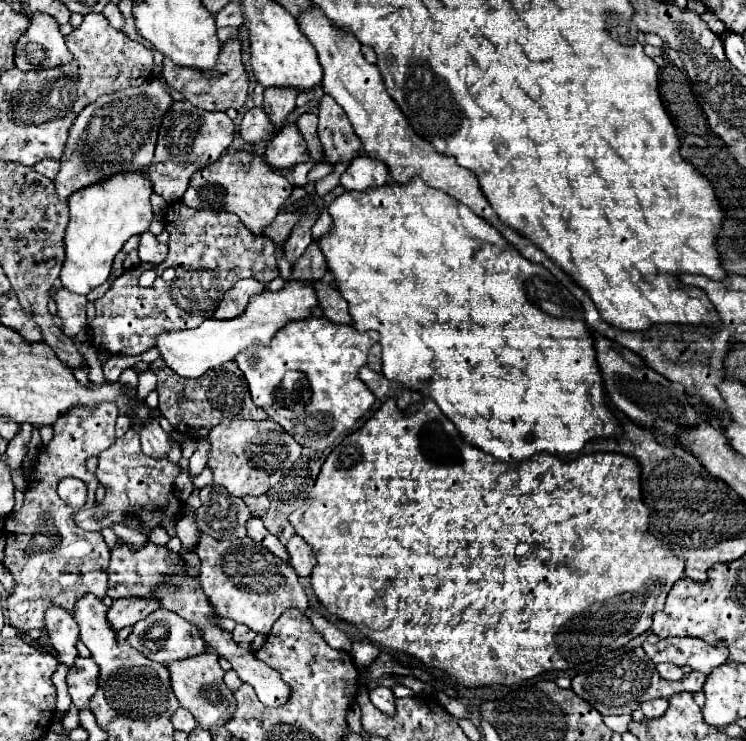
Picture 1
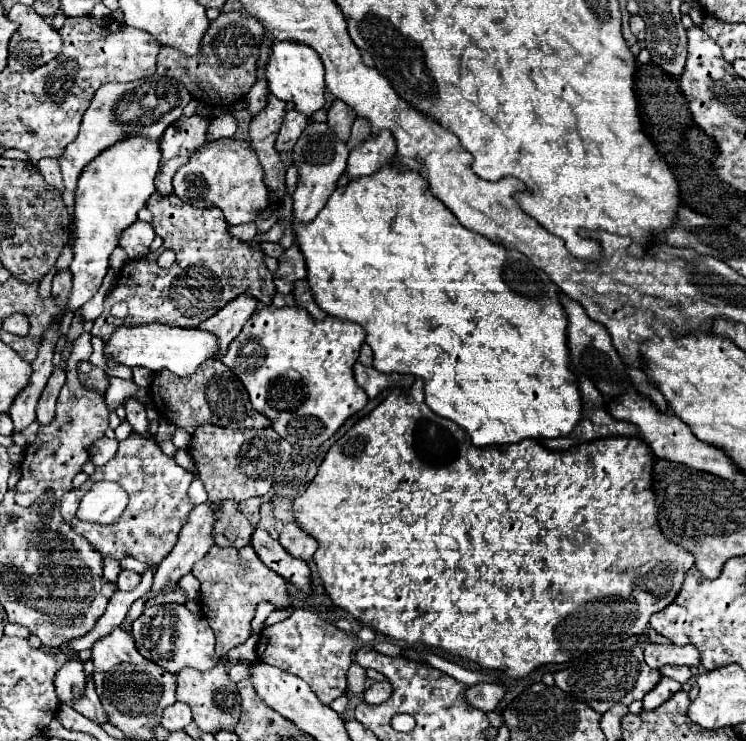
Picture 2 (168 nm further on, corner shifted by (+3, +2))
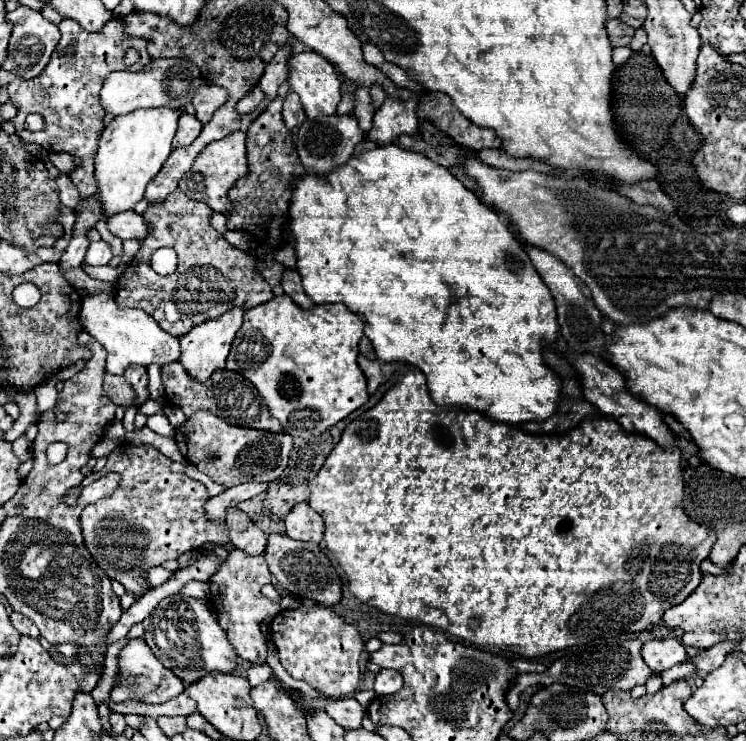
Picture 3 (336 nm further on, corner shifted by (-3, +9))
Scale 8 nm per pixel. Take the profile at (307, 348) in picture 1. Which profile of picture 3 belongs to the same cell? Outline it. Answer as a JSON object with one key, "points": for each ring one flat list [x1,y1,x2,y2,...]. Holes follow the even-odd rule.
{"points":[[281,295,245,311,243,325,235,335,227,357,227,369,241,373,257,387,261,397,267,401,271,415,275,415,283,423,283,431,287,431,291,437,311,439,319,437,323,431,333,427,337,421,345,419,349,413,359,409,369,399,365,375,357,365,357,345,361,337,361,317,347,311,343,303,301,309,295,307,295,303,287,299,287,295]]}

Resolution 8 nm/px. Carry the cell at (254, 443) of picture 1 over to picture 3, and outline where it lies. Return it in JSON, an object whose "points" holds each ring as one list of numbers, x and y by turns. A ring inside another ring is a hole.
{"points":[[197,411,179,425,175,431,175,443,189,463,225,487,235,487,247,481,275,481,287,467,289,451,293,447,293,439,287,433,271,435,267,431,233,427,209,411]]}

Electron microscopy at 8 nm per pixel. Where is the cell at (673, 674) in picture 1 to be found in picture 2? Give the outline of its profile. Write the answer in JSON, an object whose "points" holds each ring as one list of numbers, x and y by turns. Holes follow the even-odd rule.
{"points":[[663,666,661,668,661,674,667,676,667,678,677,680,681,684,685,684,691,678,691,670,687,666]]}

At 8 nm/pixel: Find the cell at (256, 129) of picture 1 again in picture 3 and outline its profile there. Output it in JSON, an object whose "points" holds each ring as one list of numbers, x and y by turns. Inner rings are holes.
{"points":[[287,41,285,47,281,47,275,57,271,59,271,63,267,65,259,87,263,87,263,93,273,99,277,97,277,89,283,81,287,81,287,67,289,67,289,59,291,59,291,41]]}

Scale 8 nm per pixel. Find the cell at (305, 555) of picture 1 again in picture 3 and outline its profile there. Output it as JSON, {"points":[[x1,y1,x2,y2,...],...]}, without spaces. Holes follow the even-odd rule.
{"points":[[307,501,297,503,289,515,285,517,285,527,287,527,287,535,291,539,299,539,299,541,311,541,311,543,319,543,325,531,325,523,323,517,313,511,309,507]]}

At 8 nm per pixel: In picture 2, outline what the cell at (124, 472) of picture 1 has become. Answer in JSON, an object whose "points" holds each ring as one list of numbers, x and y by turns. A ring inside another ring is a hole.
{"points":[[133,432,127,440,119,442,117,454,89,476,89,482,113,480,121,484,121,488,129,494,129,506,115,524,91,524,91,530,85,530,85,522,73,518,71,528,85,536,97,550,101,550,103,556,123,558,125,554,131,554,141,562,157,566,173,550,179,530,187,522,187,514,193,510,193,504,187,498,187,488,193,478,193,472,181,468,173,458,165,456,153,440]]}

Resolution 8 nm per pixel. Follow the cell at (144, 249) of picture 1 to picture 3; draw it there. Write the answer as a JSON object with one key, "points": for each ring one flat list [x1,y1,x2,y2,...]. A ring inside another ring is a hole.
{"points":[[123,211,117,215,111,215,107,219,107,229,117,235,119,239,143,239,147,235,147,225,143,223,143,217,135,211]]}

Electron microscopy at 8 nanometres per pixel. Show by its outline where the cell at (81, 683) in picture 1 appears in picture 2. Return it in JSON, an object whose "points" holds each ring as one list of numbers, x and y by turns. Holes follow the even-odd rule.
{"points":[[87,678,85,690,83,690,83,694,73,702,73,708,75,708,79,714,83,714,83,716,87,716,87,718,91,718,91,720,95,720,95,722,99,722,99,724,107,722,105,712,103,712,101,702,99,702,99,696,97,696,97,692,95,692,93,678]]}

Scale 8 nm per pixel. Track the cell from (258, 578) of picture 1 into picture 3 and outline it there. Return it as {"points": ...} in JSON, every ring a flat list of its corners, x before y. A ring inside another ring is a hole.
{"points":[[233,549,229,551,227,561,221,565,221,571,217,571,209,583,211,583,209,601,215,607,219,615,219,625,227,631,237,655,251,665,265,663,267,645,265,645,259,625,265,617,273,617,277,615,277,611,281,611,279,607,273,607,273,603,267,597,261,595,261,587,271,583,271,573,267,569,265,557,263,555,251,557,239,549]]}

